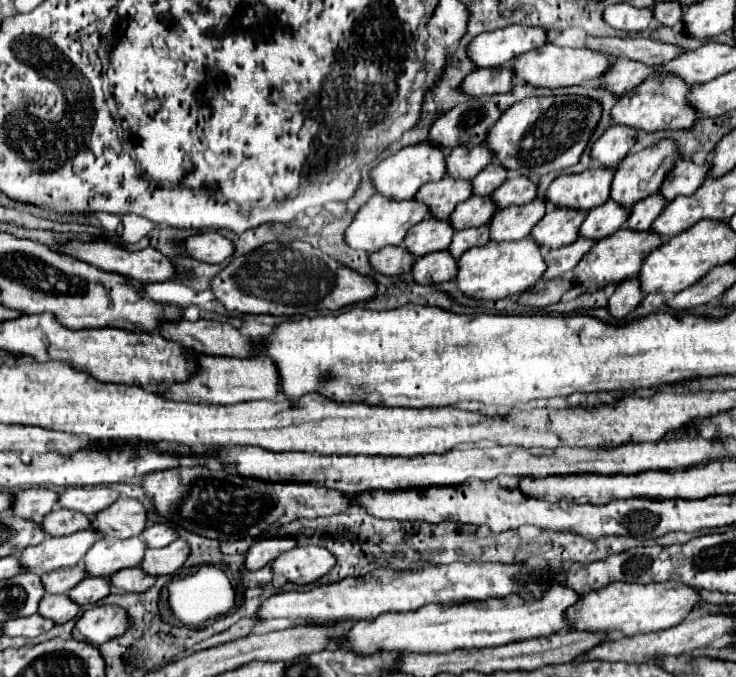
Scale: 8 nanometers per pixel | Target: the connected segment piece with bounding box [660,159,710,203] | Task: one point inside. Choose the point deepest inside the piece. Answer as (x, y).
(685, 178)

